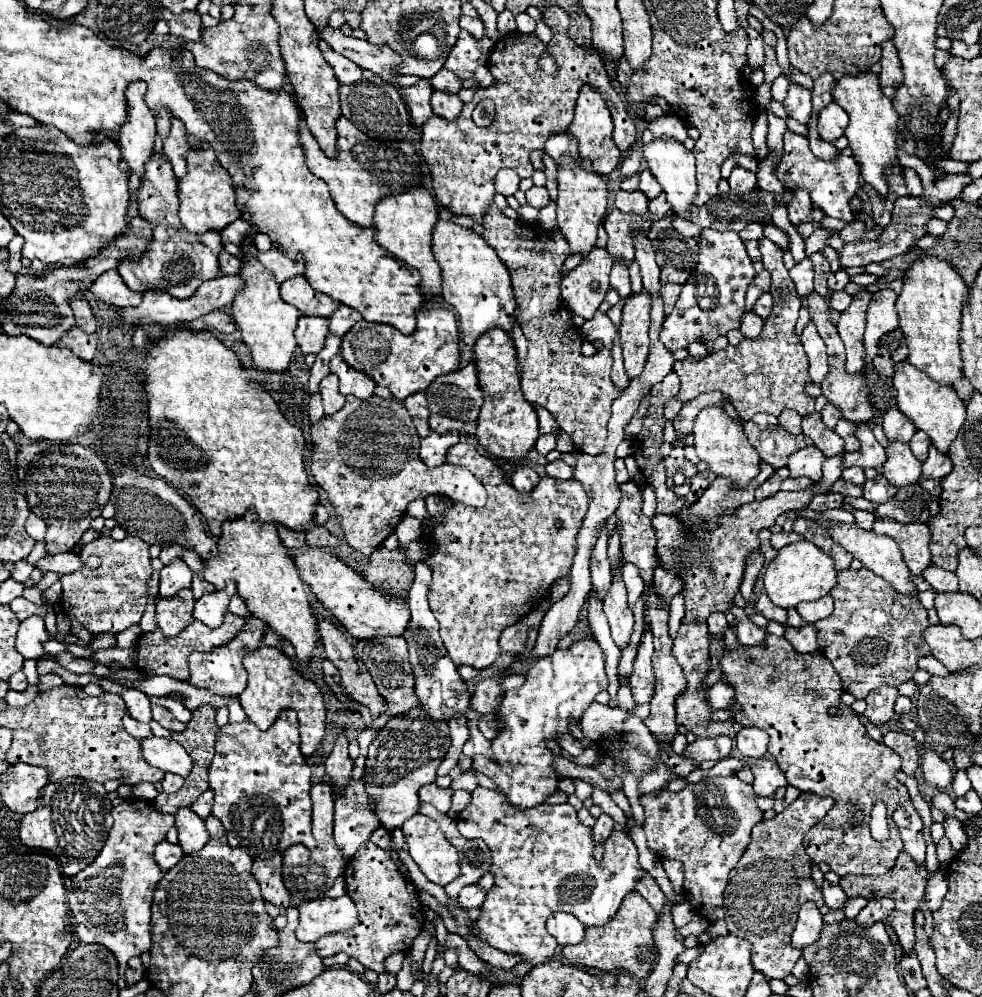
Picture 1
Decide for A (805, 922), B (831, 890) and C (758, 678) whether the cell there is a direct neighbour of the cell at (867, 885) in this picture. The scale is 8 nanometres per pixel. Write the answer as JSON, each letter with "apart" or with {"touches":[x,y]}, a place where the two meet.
{"A":"apart","B":{"touches":[843,891]},"C":{"touches":[876,874]}}

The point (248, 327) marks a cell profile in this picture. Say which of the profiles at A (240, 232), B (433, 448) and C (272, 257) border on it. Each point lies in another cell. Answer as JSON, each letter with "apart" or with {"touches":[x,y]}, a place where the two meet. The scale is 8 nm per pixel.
{"A":{"touches":[241,243]},"B":"apart","C":{"touches":[267,269]}}

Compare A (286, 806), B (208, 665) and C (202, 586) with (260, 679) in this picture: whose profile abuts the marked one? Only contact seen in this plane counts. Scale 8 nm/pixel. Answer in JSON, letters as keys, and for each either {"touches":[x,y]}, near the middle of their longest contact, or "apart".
{"A":{"touches":[275,721]},"B":{"touches":[247,670]},"C":"apart"}

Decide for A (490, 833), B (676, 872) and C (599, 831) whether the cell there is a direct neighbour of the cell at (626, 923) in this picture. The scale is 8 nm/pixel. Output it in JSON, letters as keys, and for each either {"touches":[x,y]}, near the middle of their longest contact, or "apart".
{"A":{"touches":[613,915]},"B":"apart","C":"apart"}

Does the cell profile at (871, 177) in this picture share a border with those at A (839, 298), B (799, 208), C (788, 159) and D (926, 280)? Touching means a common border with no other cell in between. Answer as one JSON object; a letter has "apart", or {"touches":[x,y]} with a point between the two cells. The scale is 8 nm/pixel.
{"A":"apart","B":"apart","C":{"touches":[857,162]},"D":"apart"}

